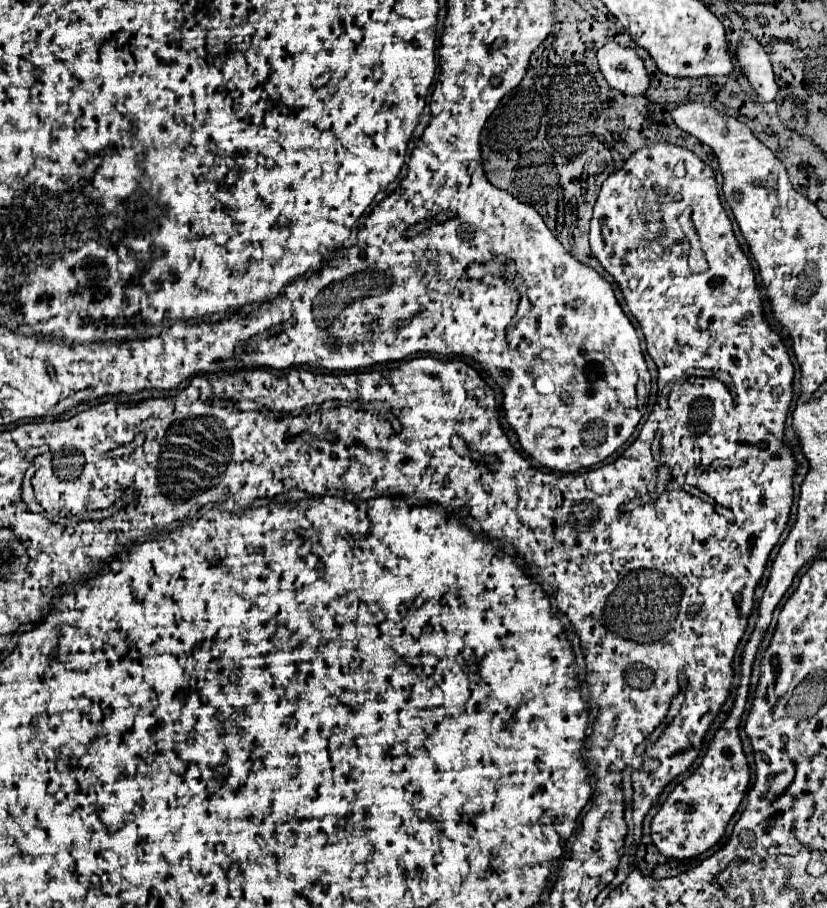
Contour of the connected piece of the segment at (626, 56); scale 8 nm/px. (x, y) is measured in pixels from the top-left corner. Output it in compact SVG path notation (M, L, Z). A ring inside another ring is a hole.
M610 41L598 51L598 63L608 85L630 95L644 95L648 89L648 71L634 49Z

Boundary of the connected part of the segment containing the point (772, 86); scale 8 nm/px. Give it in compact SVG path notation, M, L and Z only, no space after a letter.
M744 33L740 37L736 47L736 59L740 63L742 75L750 81L758 99L761 102L774 101L778 86L772 73L772 65L764 47L750 33Z

